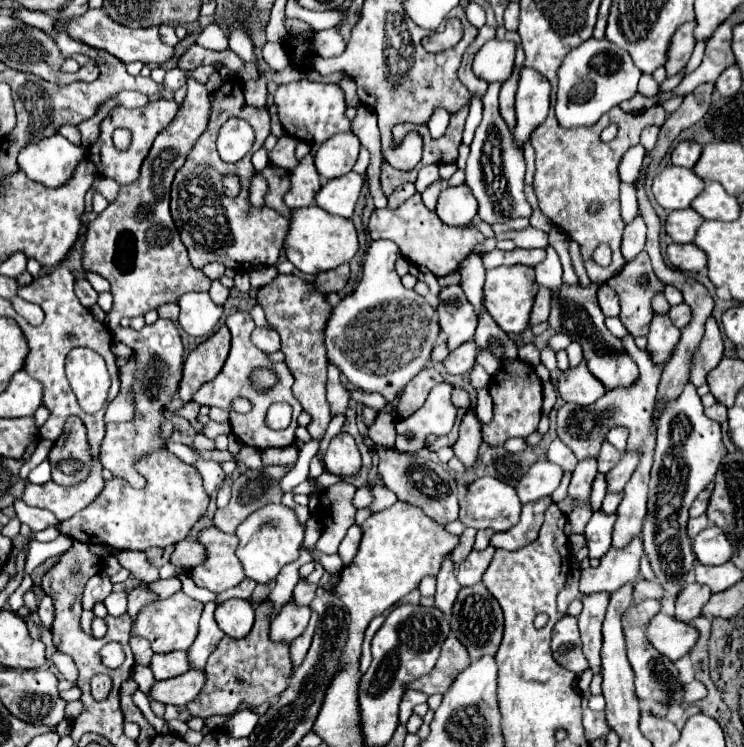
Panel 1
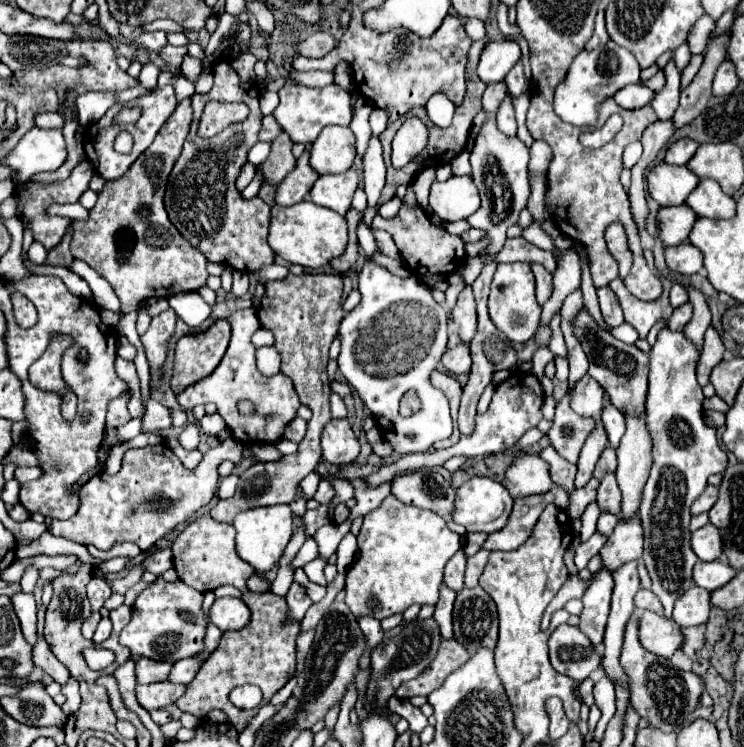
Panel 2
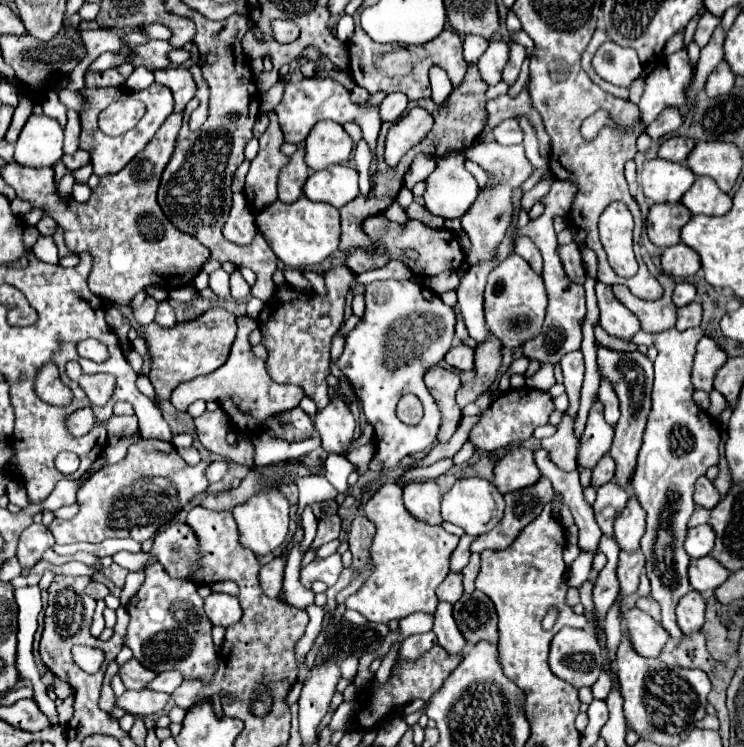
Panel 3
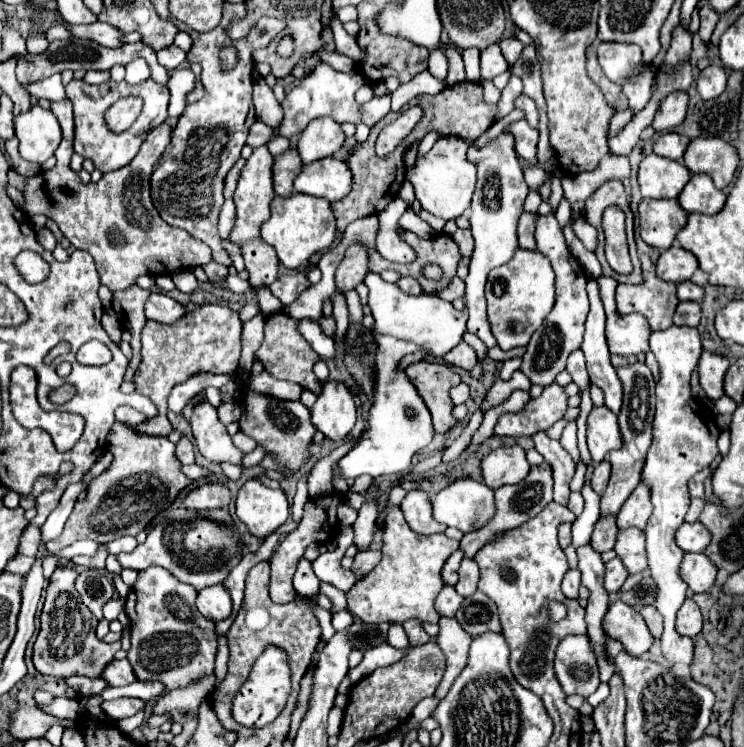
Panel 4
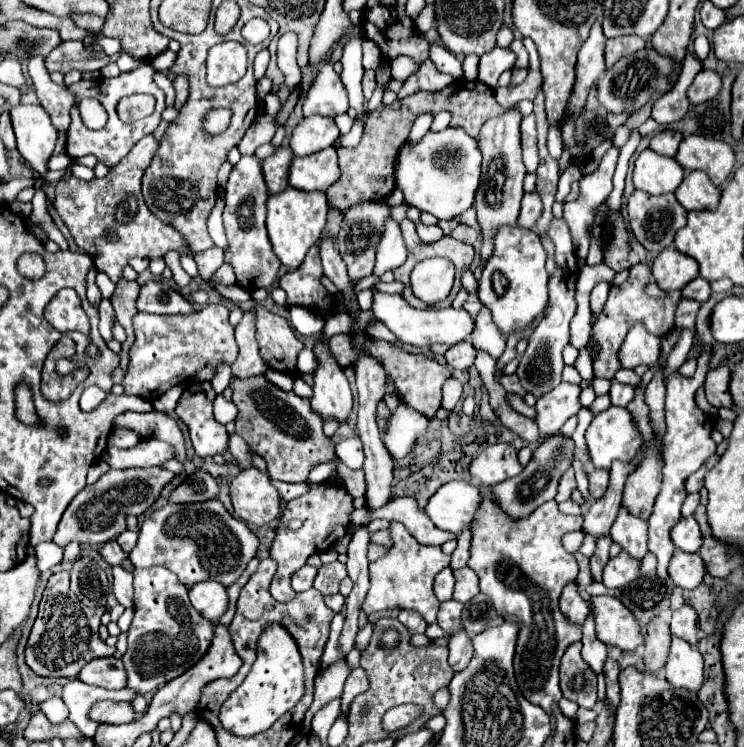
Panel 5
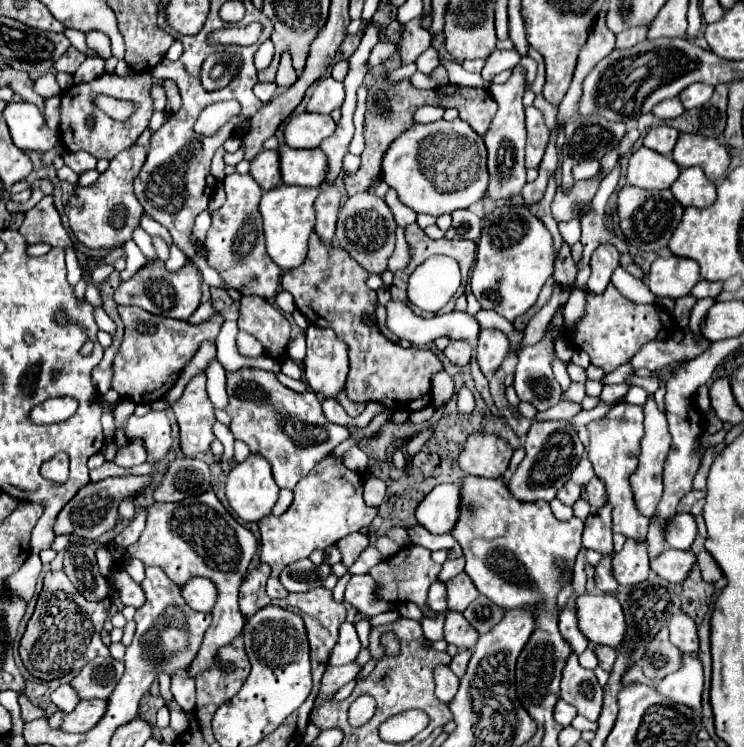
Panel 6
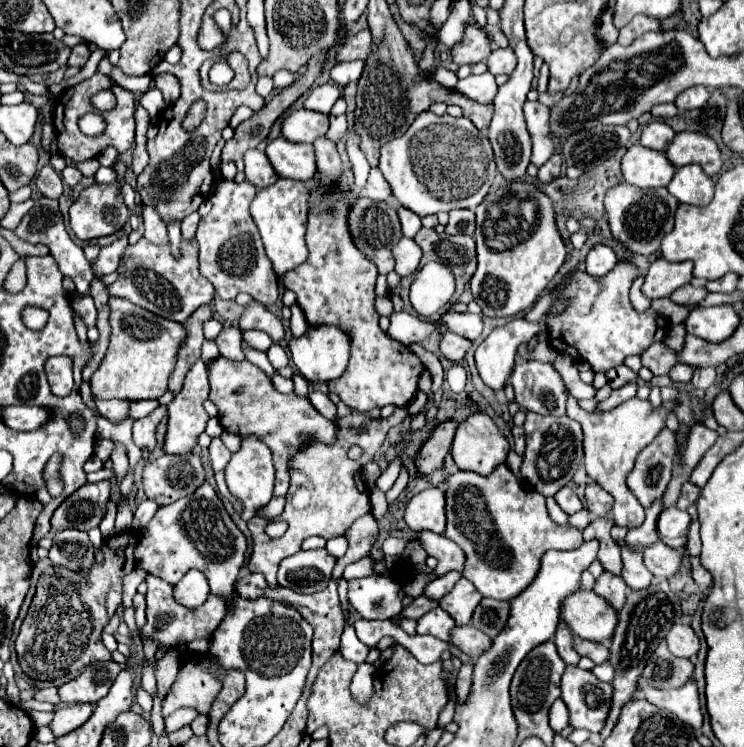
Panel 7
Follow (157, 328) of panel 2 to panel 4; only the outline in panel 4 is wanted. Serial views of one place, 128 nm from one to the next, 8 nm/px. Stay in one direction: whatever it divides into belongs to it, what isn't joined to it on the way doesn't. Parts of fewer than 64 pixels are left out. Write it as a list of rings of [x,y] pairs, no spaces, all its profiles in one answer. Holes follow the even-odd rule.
[[[152,292],[146,304],[146,316],[148,320],[156,320],[156,322],[164,322],[164,324],[172,324],[176,322],[180,316],[186,314],[186,308],[176,302],[174,298],[162,294],[162,292]]]

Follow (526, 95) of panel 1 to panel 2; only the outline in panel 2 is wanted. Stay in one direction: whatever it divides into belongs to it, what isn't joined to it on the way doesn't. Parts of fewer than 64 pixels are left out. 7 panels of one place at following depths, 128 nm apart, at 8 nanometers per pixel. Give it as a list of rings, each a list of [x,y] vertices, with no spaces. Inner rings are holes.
[[[522,60],[516,62],[516,66],[508,72],[508,76],[504,78],[506,86],[508,86],[508,92],[512,96],[520,96],[524,90],[530,90],[530,84],[526,82],[524,78],[524,72],[522,72]]]

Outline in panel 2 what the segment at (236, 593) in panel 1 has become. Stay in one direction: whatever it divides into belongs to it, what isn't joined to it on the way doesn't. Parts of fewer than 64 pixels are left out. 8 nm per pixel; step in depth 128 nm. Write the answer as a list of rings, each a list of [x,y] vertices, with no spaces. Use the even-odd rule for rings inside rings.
[[[256,574],[256,576],[250,576],[250,578],[248,578],[248,588],[250,588],[252,592],[268,592],[268,590],[270,590],[270,582],[268,582],[264,576]]]

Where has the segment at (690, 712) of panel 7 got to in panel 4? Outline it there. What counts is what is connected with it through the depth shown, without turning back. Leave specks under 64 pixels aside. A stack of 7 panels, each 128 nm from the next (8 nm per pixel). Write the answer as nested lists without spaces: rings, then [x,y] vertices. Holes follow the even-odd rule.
[[[670,326],[664,332],[652,332],[650,336],[650,350],[654,350],[656,360],[660,362],[660,382],[656,384],[656,416],[654,416],[654,440],[646,456],[646,464],[642,470],[642,482],[646,482],[652,490],[650,500],[654,512],[646,526],[646,554],[648,554],[648,568],[658,586],[656,608],[664,616],[664,634],[662,634],[662,654],[668,662],[688,662],[692,664],[694,642],[686,636],[680,636],[674,630],[676,612],[686,600],[688,586],[678,576],[678,566],[682,562],[684,550],[680,550],[674,542],[674,532],[684,522],[684,516],[690,506],[688,496],[688,480],[700,472],[702,468],[710,466],[710,462],[718,456],[718,426],[714,420],[708,420],[708,412],[702,404],[692,396],[688,374],[698,364],[702,346],[696,328],[686,326]]]

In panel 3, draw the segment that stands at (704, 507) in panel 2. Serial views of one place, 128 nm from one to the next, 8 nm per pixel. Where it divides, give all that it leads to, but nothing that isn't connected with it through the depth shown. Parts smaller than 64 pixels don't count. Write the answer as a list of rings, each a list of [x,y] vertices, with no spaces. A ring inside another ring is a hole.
[[[700,476],[696,480],[696,486],[694,486],[694,502],[700,504],[700,506],[706,506],[706,508],[714,508],[718,502],[720,502],[720,494],[718,490],[714,488],[714,484],[706,478],[706,476]]]

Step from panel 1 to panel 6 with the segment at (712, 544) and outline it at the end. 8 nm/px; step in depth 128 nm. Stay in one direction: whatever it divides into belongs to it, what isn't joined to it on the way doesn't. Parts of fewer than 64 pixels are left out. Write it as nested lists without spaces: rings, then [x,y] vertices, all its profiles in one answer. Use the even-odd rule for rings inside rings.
[[[676,514],[672,520],[668,520],[666,528],[666,542],[670,548],[676,550],[690,550],[694,538],[696,538],[696,522],[692,514]]]

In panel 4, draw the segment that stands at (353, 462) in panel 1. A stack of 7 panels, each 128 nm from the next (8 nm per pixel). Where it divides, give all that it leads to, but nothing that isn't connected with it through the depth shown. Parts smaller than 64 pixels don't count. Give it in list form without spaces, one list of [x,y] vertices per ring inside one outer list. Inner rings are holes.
[[[340,380],[322,384],[322,392],[312,406],[312,424],[330,440],[344,440],[356,424],[356,406],[350,390]]]

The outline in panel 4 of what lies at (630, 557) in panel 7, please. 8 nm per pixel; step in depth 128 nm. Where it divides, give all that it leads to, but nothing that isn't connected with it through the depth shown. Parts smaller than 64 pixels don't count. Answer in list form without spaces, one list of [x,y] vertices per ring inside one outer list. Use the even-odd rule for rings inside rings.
[[[614,558],[606,564],[606,576],[604,576],[606,592],[618,592],[626,578],[628,578],[628,570],[624,568],[620,558]]]

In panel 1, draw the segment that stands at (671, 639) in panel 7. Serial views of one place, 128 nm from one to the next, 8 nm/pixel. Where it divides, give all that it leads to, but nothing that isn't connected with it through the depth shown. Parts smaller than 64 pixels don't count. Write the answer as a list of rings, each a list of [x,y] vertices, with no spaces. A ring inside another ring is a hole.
[[[690,584],[686,586],[678,598],[676,598],[676,620],[680,622],[692,622],[694,618],[702,616],[702,608],[710,598],[710,588],[702,584]]]

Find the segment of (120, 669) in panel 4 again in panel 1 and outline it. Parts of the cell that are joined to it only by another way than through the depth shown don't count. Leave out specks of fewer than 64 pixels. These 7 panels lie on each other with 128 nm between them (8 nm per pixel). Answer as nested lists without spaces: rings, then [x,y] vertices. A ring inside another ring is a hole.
[[[168,652],[168,654],[154,654],[148,666],[156,680],[168,680],[188,672],[186,652]]]

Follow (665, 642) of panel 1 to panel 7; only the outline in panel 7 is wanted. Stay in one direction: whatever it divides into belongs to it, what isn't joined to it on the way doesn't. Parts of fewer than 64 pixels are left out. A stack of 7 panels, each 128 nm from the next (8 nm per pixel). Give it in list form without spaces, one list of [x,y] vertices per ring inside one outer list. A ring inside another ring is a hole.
[[[578,590],[560,606],[560,618],[574,636],[600,642],[612,636],[616,628],[616,612],[592,590]]]

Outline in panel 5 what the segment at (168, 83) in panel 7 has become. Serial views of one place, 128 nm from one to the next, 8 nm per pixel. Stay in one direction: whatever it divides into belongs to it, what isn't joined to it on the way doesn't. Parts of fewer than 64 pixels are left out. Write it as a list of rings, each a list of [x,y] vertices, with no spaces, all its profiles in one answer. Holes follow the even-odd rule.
[[[176,76],[176,78],[172,80],[172,86],[174,86],[174,90],[176,90],[174,108],[180,110],[180,108],[184,106],[184,102],[186,102],[186,98],[188,98],[188,80],[186,80],[186,76]]]

